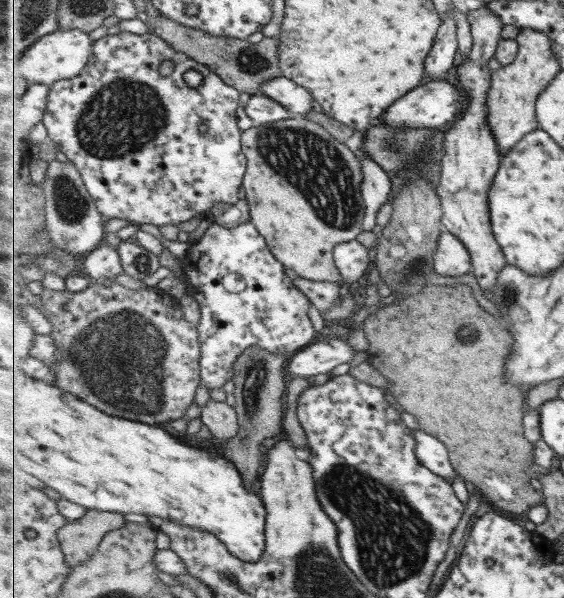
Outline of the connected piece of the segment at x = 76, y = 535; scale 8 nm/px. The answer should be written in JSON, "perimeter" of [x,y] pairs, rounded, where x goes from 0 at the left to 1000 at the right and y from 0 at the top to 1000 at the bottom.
{"perimeter":[[[156,851],[149,865],[113,878],[103,886],[103,898],[126,950],[158,938],[190,893],[222,881],[225,875],[220,860]]]}

